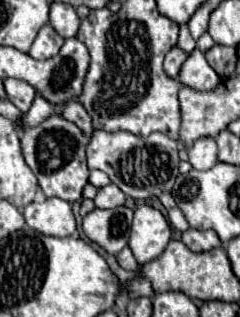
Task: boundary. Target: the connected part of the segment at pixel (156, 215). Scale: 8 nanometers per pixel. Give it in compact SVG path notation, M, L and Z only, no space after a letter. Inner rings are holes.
M141 205L135 209L135 219L131 227L129 247L139 265L157 259L171 239L171 227L165 215L151 205Z

